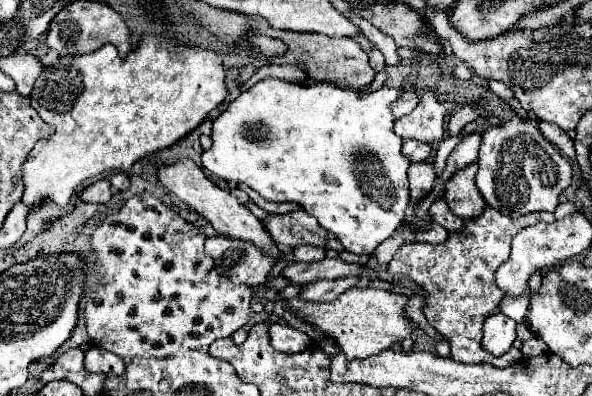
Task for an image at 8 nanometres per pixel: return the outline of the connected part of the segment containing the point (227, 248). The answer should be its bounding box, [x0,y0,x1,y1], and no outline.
[206,237,274,285]

